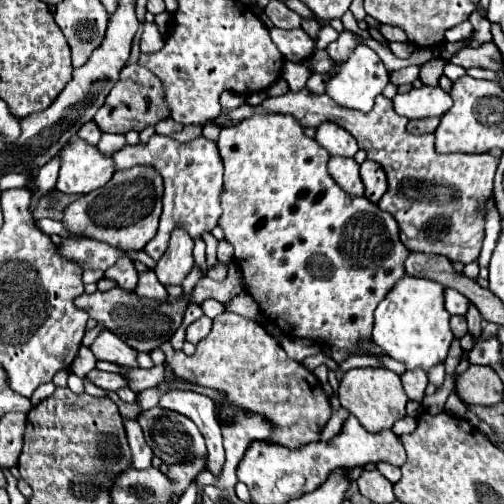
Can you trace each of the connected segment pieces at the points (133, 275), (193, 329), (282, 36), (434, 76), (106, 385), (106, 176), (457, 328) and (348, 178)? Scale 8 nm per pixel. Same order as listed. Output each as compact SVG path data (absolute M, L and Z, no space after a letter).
M119 261L119 265L111 267L107 273L105 273L107 279L113 279L117 281L117 285L125 291L135 291L137 287L137 281L139 281L139 273L133 265L133 261Z
M203 315L187 327L187 341L199 343L209 331L211 331L211 319L207 315Z
M271 27L269 33L271 33L271 41L279 47L279 51L287 61L299 63L301 59L307 59L315 49L313 39L301 27L299 29Z
M431 59L429 63L425 63L425 65L421 67L419 79L421 79L425 85L437 85L437 83L439 83L439 77L443 75L443 67L445 67L443 59Z
M93 369L91 373L87 373L87 377L101 389L111 389L111 391L117 391L121 387L127 387L129 381L119 375L119 373L105 373L105 371L99 371L99 369Z
M83 139L69 141L59 153L59 161L61 169L57 177L57 189L61 193L85 195L103 187L115 173L111 159L103 157Z
M453 315L451 317L451 331L453 331L455 337L463 337L467 333L467 321L465 321L465 317Z
M331 157L329 159L329 175L335 183L353 197L365 195L365 185L359 175L359 163L353 157Z

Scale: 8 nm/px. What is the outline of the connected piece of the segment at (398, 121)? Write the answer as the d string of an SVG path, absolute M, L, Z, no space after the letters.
M307 89L299 93L285 93L281 97L267 97L263 105L243 105L235 111L221 111L215 123L223 127L223 117L251 117L251 113L291 113L305 127L319 127L325 121L333 121L347 129L359 143L359 149L367 151L367 159L377 161L389 179L389 189L381 197L379 207L391 213L401 229L401 241L409 251L445 255L451 261L471 263L479 257L483 243L483 201L493 189L493 177L499 161L489 153L481 155L439 155L433 147L433 135L411 135L405 125L407 119L393 111L391 99L379 95L375 107L369 113L343 109L335 105L327 95L311 95Z

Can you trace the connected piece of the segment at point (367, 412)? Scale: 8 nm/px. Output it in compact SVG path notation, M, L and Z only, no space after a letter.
M367 367L367 369L351 369L343 375L339 385L339 401L341 405L359 419L359 423L367 431L383 431L391 429L395 421L405 417L407 395L401 387L401 379L397 373L387 367Z

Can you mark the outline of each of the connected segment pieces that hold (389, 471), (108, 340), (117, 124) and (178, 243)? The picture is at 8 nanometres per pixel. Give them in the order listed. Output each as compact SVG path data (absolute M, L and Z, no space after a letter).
M377 463L377 469L391 481L391 483L397 483L399 481L399 477L401 477L401 469L399 467L395 467L395 465L389 465L389 463Z
M103 329L97 339L91 345L91 351L97 359L103 361L113 361L119 365L129 365L129 367L137 367L137 353L135 349L131 349L127 343L123 343L115 333L111 333L109 329Z
M125 65L125 69L119 75L119 81L107 95L103 107L99 107L93 121L105 133L127 133L131 129L141 131L147 125L155 125L167 115L169 115L169 109L167 109L167 103L163 101L161 81L149 69L143 69L141 65Z
M175 229L165 255L157 261L155 275L163 285L181 285L193 269L193 239Z

